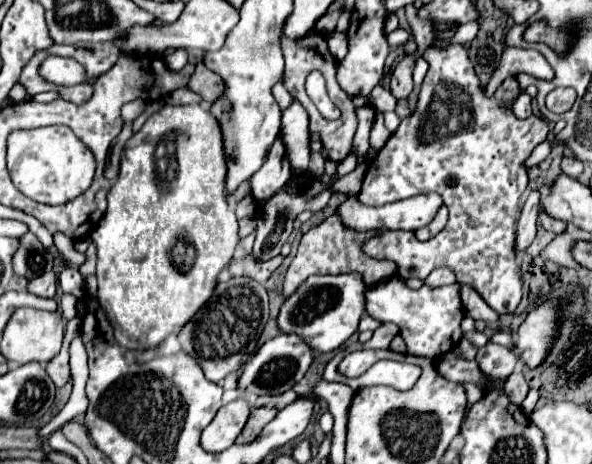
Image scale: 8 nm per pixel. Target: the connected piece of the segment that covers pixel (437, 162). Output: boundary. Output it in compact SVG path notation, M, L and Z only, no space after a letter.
M451 46L445 52L429 48L423 56L429 62L429 72L423 80L417 106L411 116L401 120L399 128L391 134L387 144L369 162L359 200L365 206L383 206L423 192L437 192L448 209L448 221L445 228L427 242L419 242L417 238L413 238L413 232L389 230L373 240L365 240L363 252L375 260L393 260L399 266L399 276L403 280L425 280L431 270L449 266L459 278L459 282L475 288L477 294L497 314L513 314L523 296L523 272L515 252L515 222L517 212L521 208L523 192L529 186L525 160L537 144L547 140L549 126L539 116L529 116L521 120L513 114L511 106L519 98L519 84L511 76L503 80L503 84L495 90L493 96L487 96L463 46Z

